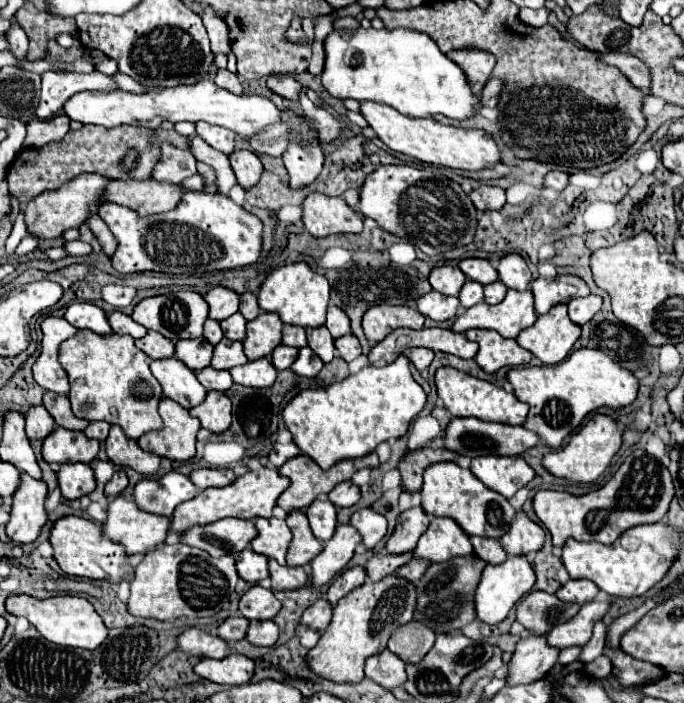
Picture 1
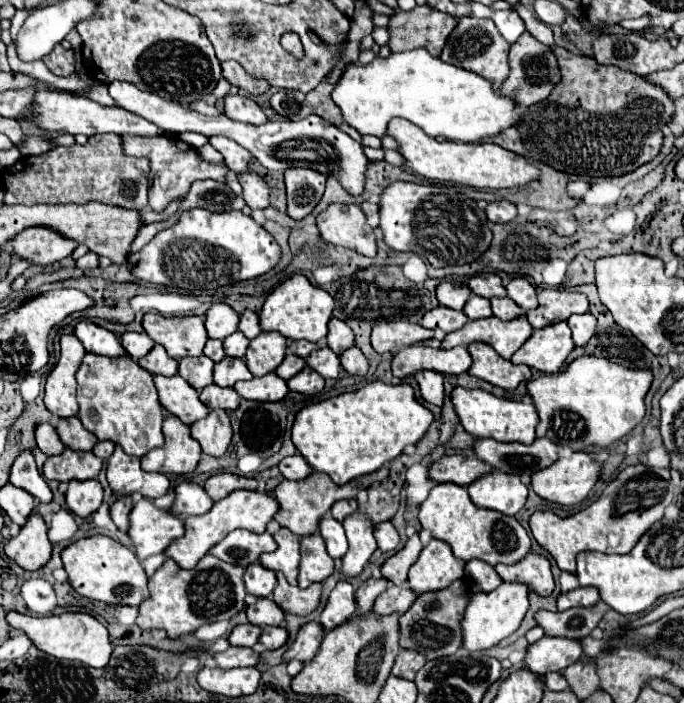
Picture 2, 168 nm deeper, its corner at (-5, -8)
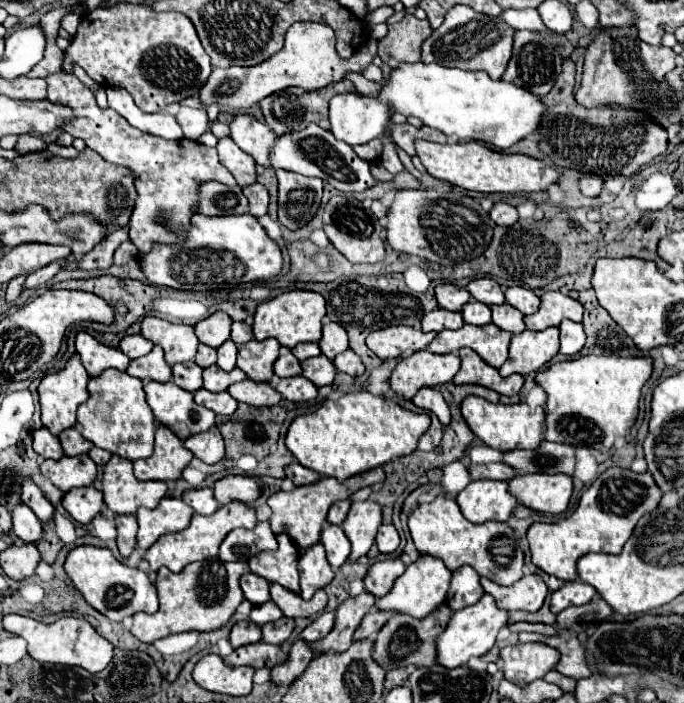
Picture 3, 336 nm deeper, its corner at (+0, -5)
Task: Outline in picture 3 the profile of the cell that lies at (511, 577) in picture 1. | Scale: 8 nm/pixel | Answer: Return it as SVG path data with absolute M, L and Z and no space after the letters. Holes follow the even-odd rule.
M487 593L479 599L479 603L455 611L451 615L447 629L441 633L441 637L437 637L437 647L439 647L437 663L445 667L459 667L459 665L465 665L471 657L485 655L495 645L497 633L501 627L507 625L507 619L509 619L509 611L501 609L495 603L495 599Z

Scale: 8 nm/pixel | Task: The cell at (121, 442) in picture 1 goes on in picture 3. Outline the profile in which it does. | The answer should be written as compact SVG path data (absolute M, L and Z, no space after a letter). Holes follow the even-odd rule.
M113 455L103 467L103 495L113 513L135 515L137 507L157 507L167 495L165 481L139 481L133 475L133 463Z

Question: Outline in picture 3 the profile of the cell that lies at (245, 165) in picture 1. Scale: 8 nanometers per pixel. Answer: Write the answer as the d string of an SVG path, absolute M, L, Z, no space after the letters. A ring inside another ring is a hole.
M253 183L249 187L243 187L243 195L249 199L249 213L255 217L261 217L267 213L269 205L269 191L261 183Z

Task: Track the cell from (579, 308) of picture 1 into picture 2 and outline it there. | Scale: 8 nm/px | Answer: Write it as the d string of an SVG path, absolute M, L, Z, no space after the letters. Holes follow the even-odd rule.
M586 312L586 314L574 314L568 320L568 326L572 330L572 340L576 346L584 346L596 332L596 318Z

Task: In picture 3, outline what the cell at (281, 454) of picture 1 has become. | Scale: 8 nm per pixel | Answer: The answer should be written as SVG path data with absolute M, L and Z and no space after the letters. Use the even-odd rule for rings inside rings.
M293 461L285 467L285 477L289 477L295 485L307 485L307 483L321 479L321 475L317 475L315 471L309 471L307 467L301 467L297 461Z

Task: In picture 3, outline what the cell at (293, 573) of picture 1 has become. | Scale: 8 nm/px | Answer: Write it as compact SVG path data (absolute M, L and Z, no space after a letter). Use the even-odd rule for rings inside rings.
M271 583L271 601L283 611L285 617L311 617L317 611L321 611L327 605L327 595L323 589L319 589L309 601L301 599L299 593L293 593L277 583Z

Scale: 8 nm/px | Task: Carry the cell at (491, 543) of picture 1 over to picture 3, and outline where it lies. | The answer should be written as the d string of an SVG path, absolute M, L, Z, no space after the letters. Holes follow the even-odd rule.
M459 567L453 573L451 579L451 587L447 593L447 605L457 611L459 607L467 607L477 603L483 597L483 587L481 587L481 577L477 575L477 571L473 571L473 567Z

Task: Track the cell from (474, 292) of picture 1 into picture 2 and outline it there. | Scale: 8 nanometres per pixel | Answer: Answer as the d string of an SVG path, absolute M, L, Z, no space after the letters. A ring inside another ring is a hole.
M472 296L466 306L464 306L464 314L470 320L482 320L482 318L490 318L492 316L492 308L490 308L490 300L480 298L480 296Z

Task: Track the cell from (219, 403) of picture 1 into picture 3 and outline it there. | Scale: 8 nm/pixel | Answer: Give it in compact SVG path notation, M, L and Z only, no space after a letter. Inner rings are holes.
M211 427L209 431L203 431L203 433L197 433L197 435L189 435L183 441L183 445L189 451L193 451L205 463L217 463L225 455L223 437L221 437L217 427Z

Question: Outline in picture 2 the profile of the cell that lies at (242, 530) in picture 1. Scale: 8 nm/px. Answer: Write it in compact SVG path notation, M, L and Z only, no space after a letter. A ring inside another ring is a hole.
M234 530L222 542L218 542L210 550L210 554L228 562L228 564L246 568L246 566L258 562L260 554L274 552L276 548L278 548L278 544L274 542L270 532L254 534L248 530Z

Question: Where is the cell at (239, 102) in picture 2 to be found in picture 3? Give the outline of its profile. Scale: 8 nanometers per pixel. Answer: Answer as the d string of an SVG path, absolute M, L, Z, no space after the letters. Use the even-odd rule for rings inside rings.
M239 113L229 123L229 129L231 129L229 137L241 149L245 149L247 153L251 153L259 165L269 167L267 155L269 155L269 147L273 145L275 133L271 133L271 129L263 121L255 119L253 115Z

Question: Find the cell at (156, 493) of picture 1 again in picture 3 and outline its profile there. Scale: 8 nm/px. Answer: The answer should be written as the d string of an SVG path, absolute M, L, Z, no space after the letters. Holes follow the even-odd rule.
M201 487L201 489L187 489L183 491L181 499L191 505L195 509L195 513L199 515L211 515L215 513L221 505L217 503L217 499L213 497L213 489L211 487Z

